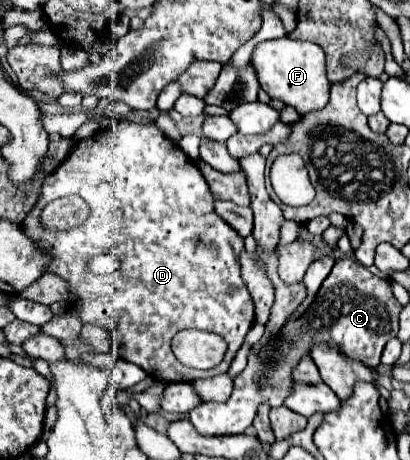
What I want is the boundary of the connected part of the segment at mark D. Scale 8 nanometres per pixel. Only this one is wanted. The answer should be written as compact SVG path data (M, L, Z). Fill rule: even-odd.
M117 122L109 130L99 130L93 136L75 142L69 156L43 180L41 196L23 224L29 236L53 254L49 272L67 280L75 292L77 302L71 310L77 312L83 324L105 326L113 334L115 354L119 358L141 366L149 376L161 382L193 382L227 372L247 330L255 322L255 306L241 278L239 258L243 252L243 238L215 212L215 202L197 164L183 154L179 144L165 138L155 124ZM69 194L77 194L87 202L91 210L89 218L71 230L45 228L39 218L45 204ZM95 254L113 254L121 262L119 270L109 276L87 274L85 262ZM187 328L219 334L229 346L225 360L211 370L183 366L171 352L171 338Z

